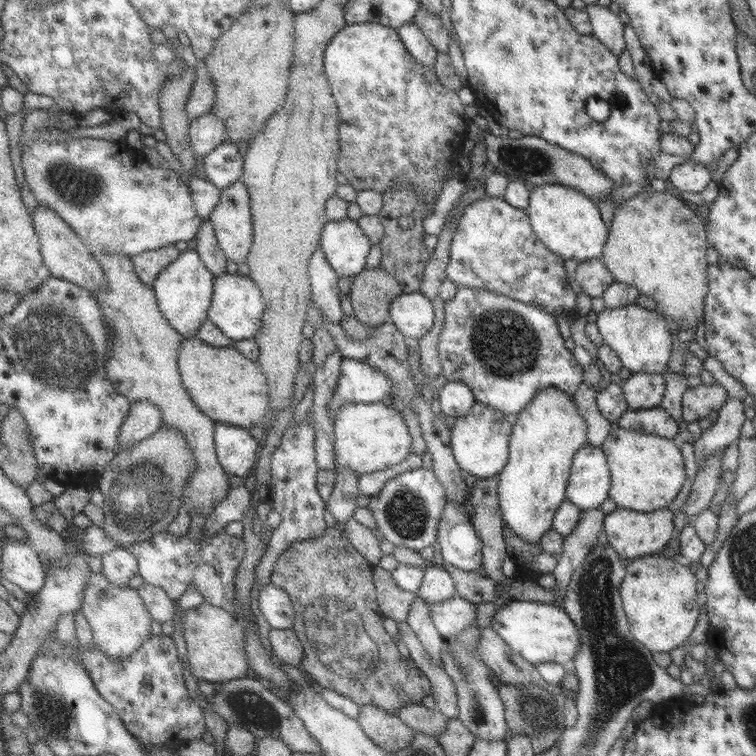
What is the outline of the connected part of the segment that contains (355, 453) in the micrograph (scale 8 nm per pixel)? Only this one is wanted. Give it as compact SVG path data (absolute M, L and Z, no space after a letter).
M381 402L345 403L335 416L334 428L338 471L348 469L358 473L359 476L380 472L401 464L413 454L413 438L405 426L402 415L395 408Z

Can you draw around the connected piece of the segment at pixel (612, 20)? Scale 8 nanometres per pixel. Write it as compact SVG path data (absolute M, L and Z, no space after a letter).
M597 4L587 5L585 12L588 15L592 34L612 54L618 57L625 48L625 42L623 41L624 24L620 22L618 16L610 12L609 8Z

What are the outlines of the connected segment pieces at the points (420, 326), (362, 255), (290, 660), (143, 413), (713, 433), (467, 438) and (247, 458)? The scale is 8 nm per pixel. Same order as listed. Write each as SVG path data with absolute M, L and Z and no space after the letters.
M403 293L391 303L392 322L413 342L429 334L437 319L435 305L425 293Z
M330 221L323 230L321 247L340 276L356 277L367 266L373 242L357 221Z
M272 629L269 632L269 640L274 654L281 661L298 668L301 667L303 658L305 658L305 647L295 629Z
M149 400L133 403L120 431L118 451L130 450L137 443L154 436L162 430L163 424L163 414L159 406L155 406Z
M727 399L717 411L717 420L707 431L702 431L700 438L693 443L696 460L724 450L729 443L739 440L739 430L746 420L743 415L743 401Z
M479 402L473 403L467 414L456 417L451 429L451 443L454 456L464 474L469 473L477 479L497 476L506 467L509 459L509 432L511 430L511 424L505 422L502 412Z
M218 421L216 446L219 461L230 476L249 476L260 456L259 442L248 429Z

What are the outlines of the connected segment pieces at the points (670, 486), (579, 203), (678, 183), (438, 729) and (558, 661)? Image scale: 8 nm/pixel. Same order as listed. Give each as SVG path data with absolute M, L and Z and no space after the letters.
M615 428L607 434L600 450L610 475L608 498L618 508L635 512L667 509L685 482L681 452L672 440Z
M563 184L535 185L524 210L535 236L557 256L561 256L564 260L567 258L576 260L578 263L600 258L607 238L607 226L601 220L593 200L581 194L579 190Z
M684 160L672 169L666 178L666 184L673 185L680 192L701 192L709 182L709 171L701 164Z
M409 704L401 708L399 715L414 731L435 735L436 737L447 730L450 718L439 709L431 710L421 704Z
M513 600L503 607L495 608L491 628L521 658L532 665L553 663L566 669L571 668L571 662L579 649L579 632L562 607L543 604L542 602Z

